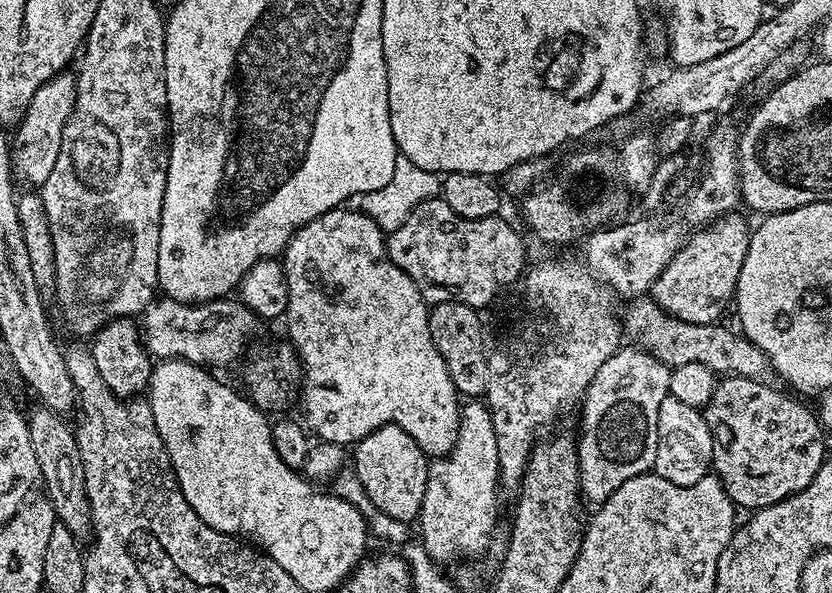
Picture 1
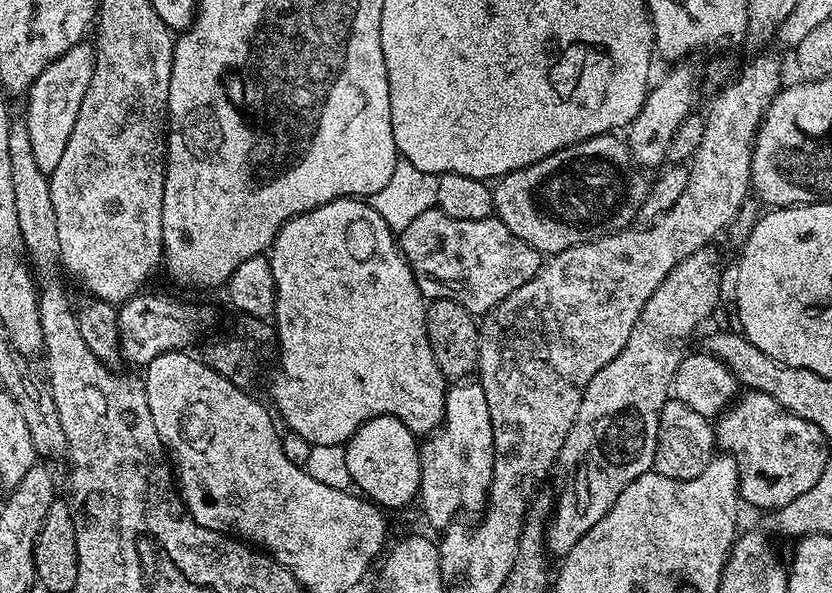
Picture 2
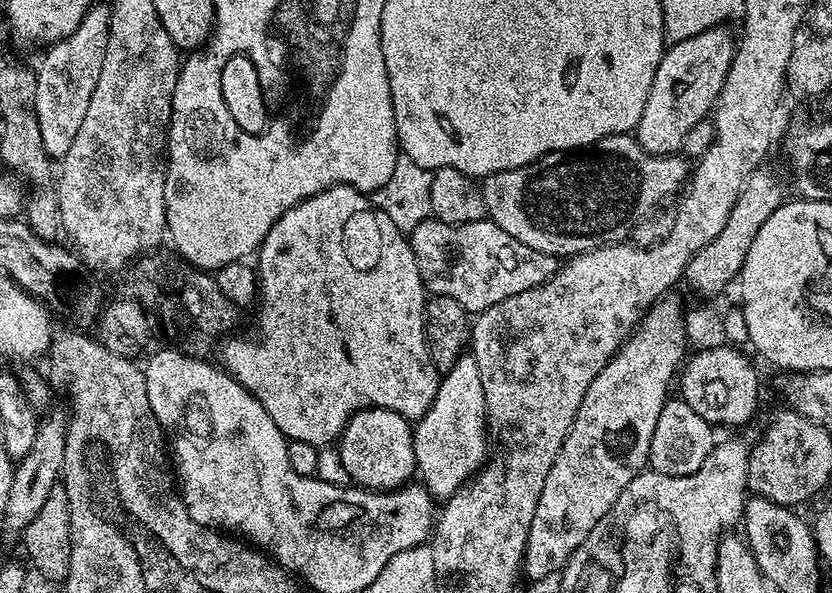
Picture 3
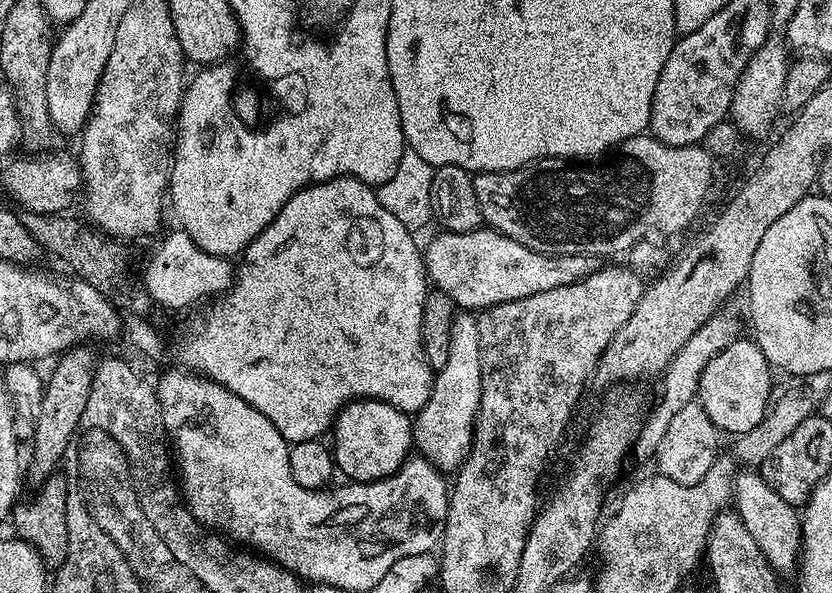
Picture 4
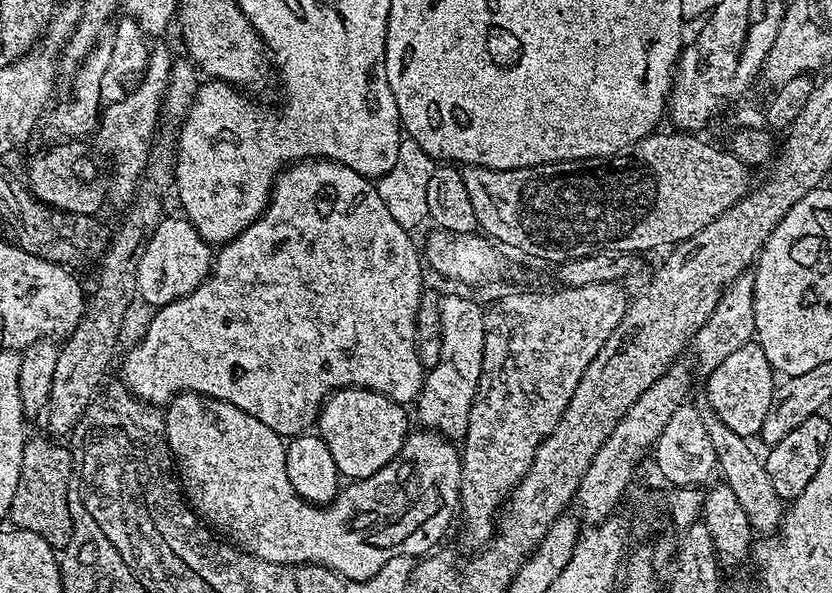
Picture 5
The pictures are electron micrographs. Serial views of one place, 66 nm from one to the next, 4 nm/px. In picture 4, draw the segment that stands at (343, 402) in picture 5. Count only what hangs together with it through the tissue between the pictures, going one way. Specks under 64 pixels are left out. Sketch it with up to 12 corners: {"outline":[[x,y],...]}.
{"outline":[[381,400],[336,415],[335,467],[392,476],[413,451],[412,420]]}

